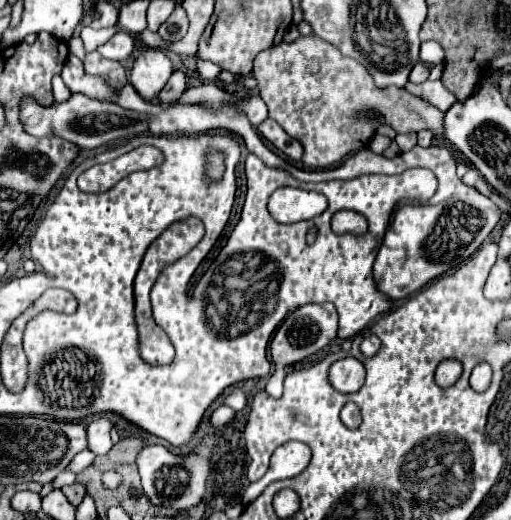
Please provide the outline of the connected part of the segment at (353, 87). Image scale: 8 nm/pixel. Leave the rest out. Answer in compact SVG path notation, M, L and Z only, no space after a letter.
M315 34L301 36L291 44L281 42L271 50L263 50L255 58L253 76L255 72L257 72L257 86L261 98L269 108L269 118L277 120L289 136L301 140L305 148L303 164L309 168L329 168L341 164L347 154L367 146L369 138L375 134L375 128L379 124L389 124L397 134L421 132L421 130L433 130L435 136L443 134L441 110L437 110L423 98L415 98L405 88L397 88L397 86L375 88L375 84L371 82L371 74L363 66L359 66L359 62L343 56L335 46L323 42Z

